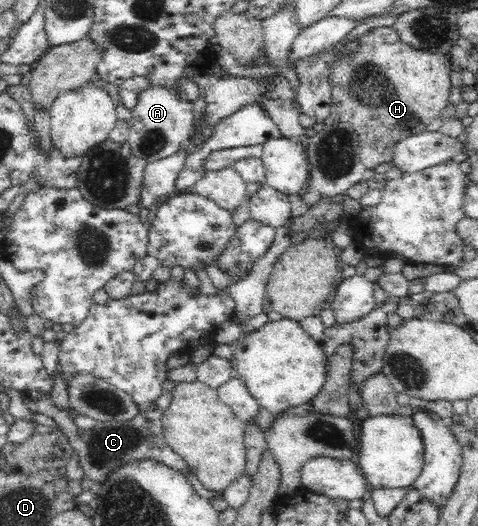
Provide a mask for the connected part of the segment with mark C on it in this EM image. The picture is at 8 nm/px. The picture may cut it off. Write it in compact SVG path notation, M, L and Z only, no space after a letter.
M31 391L28 393L21 393L22 400L26 406L39 414L45 414L49 418L53 418L57 423L58 428L70 440L74 452L79 455L79 464L84 468L84 476L97 487L105 482L105 476L109 476L111 471L123 464L129 464L133 460L143 460L143 458L153 459L165 466L177 469L183 474L190 472L189 465L183 460L163 438L161 416L164 410L167 410L171 404L171 391L163 391L159 398L154 402L154 407L151 410L144 411L141 409L136 417L131 420L117 419L114 421L98 421L94 428L90 430L79 429L75 424L68 411L57 407L51 401L49 393L41 391Z

